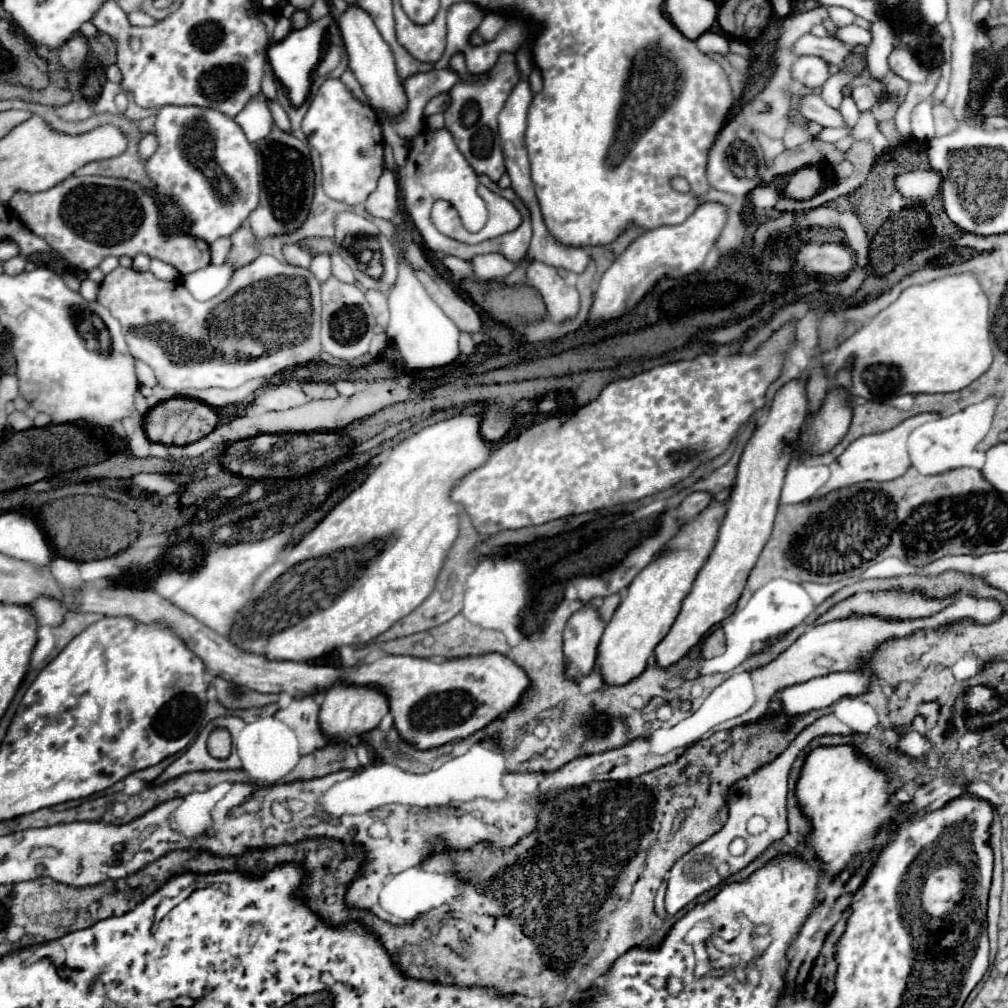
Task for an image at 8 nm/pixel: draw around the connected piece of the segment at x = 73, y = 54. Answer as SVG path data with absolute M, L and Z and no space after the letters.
M73 37L61 49L61 65L67 69L81 69L89 55L89 47L85 37Z

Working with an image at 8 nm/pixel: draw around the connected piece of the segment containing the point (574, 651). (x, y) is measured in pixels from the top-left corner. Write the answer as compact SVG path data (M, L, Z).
M589 601L583 609L569 617L563 633L563 653L567 659L567 675L571 679L583 679L591 673L603 631L605 621L599 617L599 607L595 601Z

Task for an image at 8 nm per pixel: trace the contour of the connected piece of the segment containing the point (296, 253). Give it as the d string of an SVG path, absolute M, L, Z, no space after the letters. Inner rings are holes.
M283 245L283 257L285 261L289 261L291 265L301 265L301 267L309 267L309 253L305 249L301 249L299 245Z

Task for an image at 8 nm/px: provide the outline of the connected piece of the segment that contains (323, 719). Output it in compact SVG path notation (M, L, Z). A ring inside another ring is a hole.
M337 681L327 689L327 695L319 713L319 723L323 733L331 739L331 743L335 743L339 741L337 735L361 735L375 729L383 719L383 715L387 713L389 713L389 701L379 687Z

